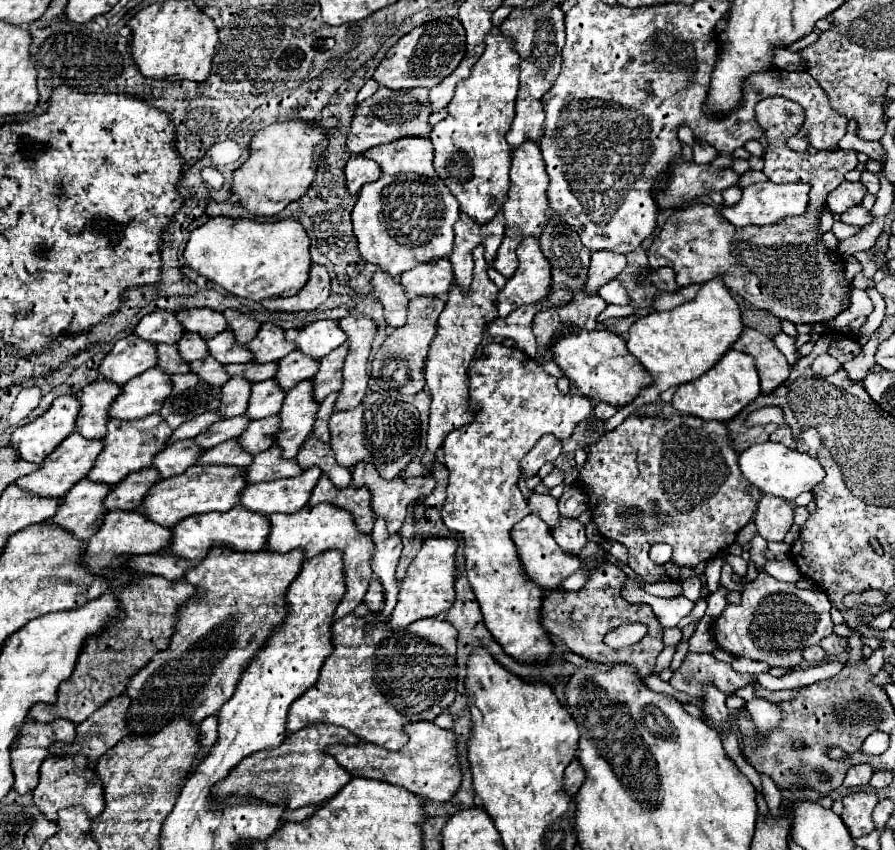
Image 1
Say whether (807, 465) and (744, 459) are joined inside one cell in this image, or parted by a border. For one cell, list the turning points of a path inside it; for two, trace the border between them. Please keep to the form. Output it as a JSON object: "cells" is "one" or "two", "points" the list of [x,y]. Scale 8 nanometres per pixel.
{"cells":"one","points":[[780,471],[757,459]]}

